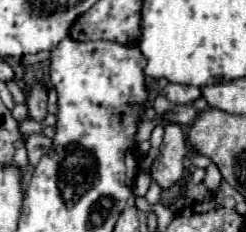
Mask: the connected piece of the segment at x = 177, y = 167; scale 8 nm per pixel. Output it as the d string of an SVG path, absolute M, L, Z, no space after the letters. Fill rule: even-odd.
M168 123L164 127L164 141L160 145L160 155L154 159L150 175L162 187L174 185L184 175L182 159L186 157L186 139L176 123Z

